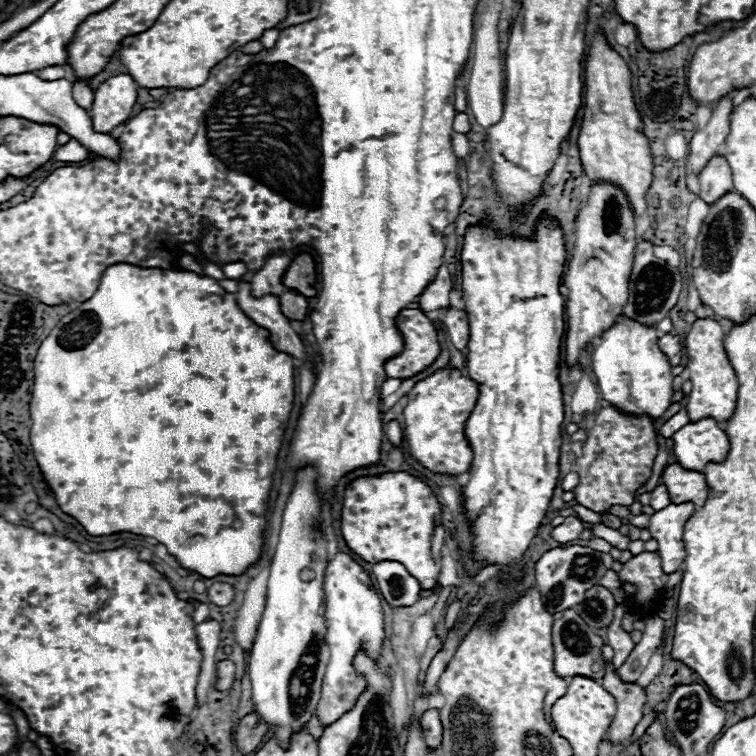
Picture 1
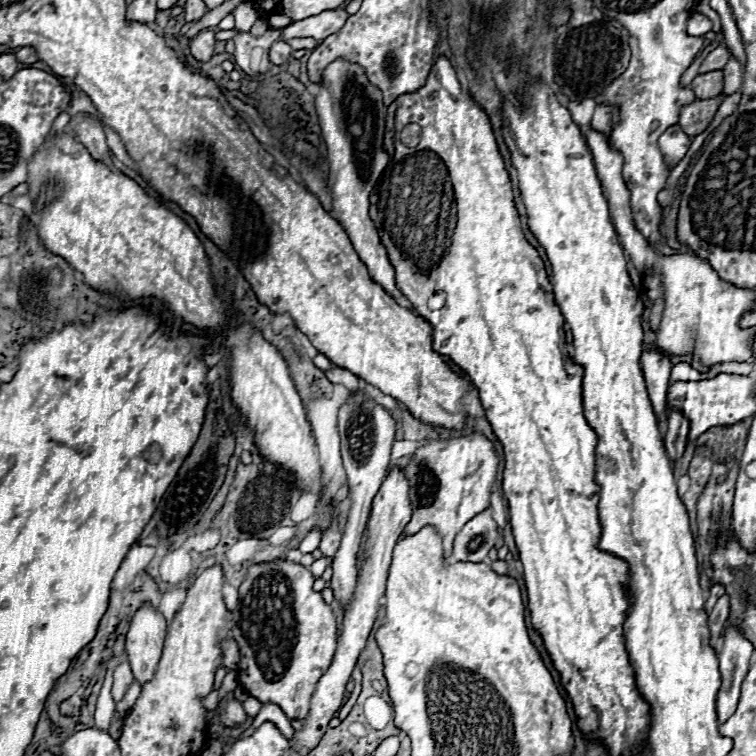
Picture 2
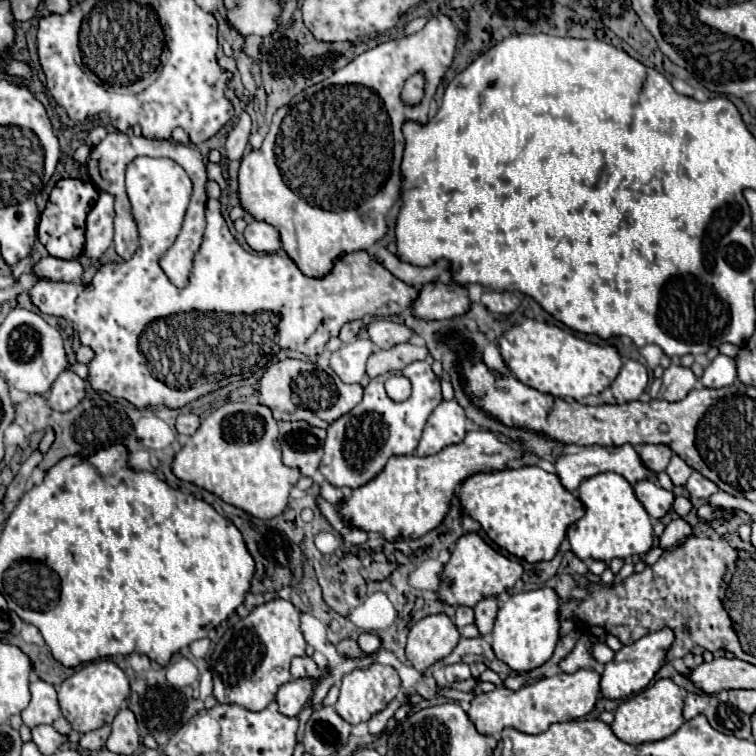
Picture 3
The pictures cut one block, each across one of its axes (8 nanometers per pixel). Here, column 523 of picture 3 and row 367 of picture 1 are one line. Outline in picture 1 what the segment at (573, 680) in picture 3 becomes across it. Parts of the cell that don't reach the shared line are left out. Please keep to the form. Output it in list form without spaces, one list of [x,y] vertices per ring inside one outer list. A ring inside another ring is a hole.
[[[696,320],[692,324],[686,340],[684,340],[684,364],[686,364],[688,376],[692,380],[692,392],[688,394],[686,412],[688,412],[688,416],[690,416],[692,422],[698,422],[702,418],[714,418],[718,424],[724,424],[724,422],[728,422],[732,418],[732,414],[736,410],[738,380],[736,380],[736,374],[734,374],[734,370],[730,366],[730,360],[726,356],[722,338],[724,338],[724,330],[722,330],[722,326],[716,320]]]

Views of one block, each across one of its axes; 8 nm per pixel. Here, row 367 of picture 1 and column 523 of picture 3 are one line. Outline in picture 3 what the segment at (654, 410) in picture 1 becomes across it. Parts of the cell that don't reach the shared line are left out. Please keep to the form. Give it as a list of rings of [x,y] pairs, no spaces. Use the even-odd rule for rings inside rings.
[[[552,588],[512,594],[498,610],[492,630],[496,656],[516,672],[528,672],[548,662],[560,640],[560,598]]]

